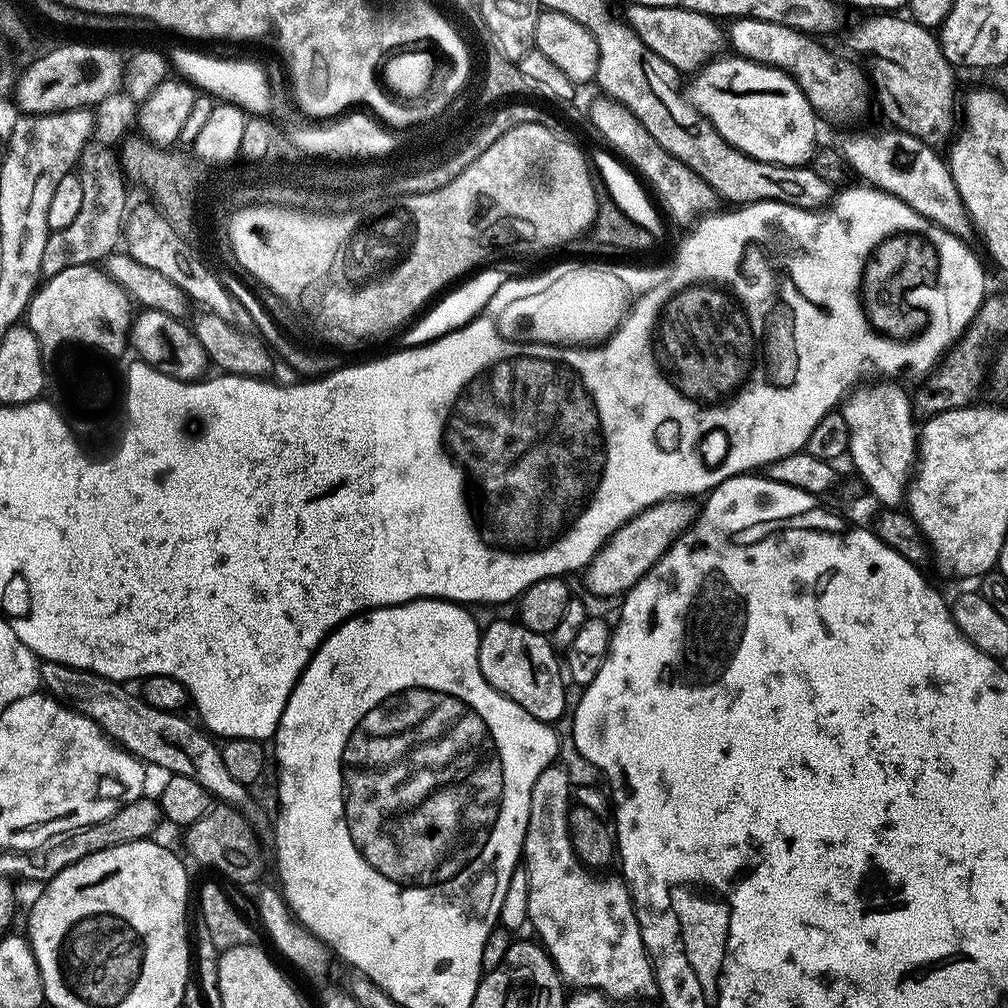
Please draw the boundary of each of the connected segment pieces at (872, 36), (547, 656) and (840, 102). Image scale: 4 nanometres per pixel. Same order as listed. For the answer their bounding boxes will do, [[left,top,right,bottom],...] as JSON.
[[852,14,958,146],[480,619,568,724],[726,16,870,124]]

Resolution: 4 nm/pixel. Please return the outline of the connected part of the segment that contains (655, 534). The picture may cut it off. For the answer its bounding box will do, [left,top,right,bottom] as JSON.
[583,498,698,597]

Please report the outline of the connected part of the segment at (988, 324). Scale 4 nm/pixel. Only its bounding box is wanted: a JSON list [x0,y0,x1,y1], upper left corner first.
[911,296,1004,418]

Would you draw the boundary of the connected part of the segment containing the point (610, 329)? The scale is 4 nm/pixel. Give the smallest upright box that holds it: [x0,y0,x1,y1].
[494,260,634,346]

